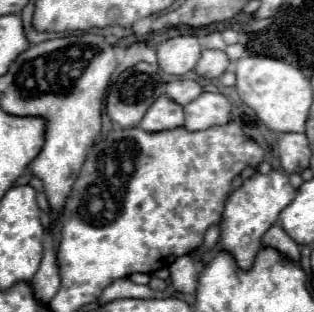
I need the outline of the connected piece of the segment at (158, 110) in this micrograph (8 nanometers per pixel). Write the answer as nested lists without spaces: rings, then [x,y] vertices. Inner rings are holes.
[[[161,95],[149,107],[149,111],[141,119],[139,127],[145,129],[145,131],[163,131],[163,129],[181,127],[183,121],[185,121],[183,107],[179,103],[175,103],[175,101],[171,101],[167,95]]]

